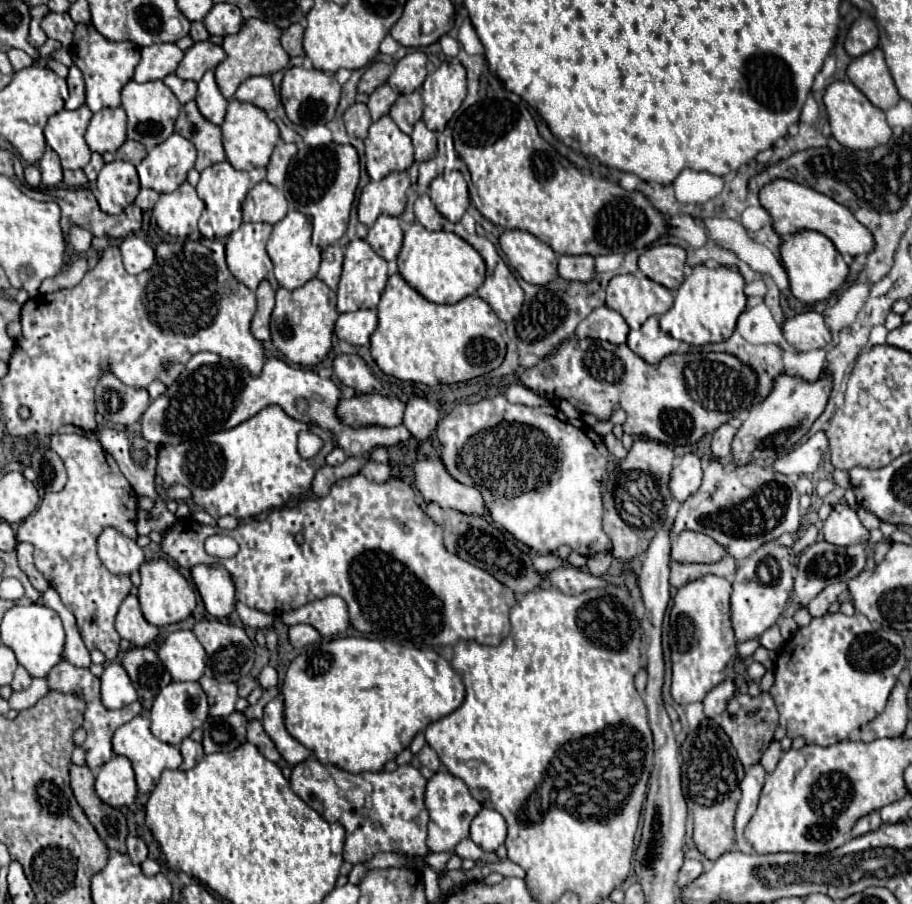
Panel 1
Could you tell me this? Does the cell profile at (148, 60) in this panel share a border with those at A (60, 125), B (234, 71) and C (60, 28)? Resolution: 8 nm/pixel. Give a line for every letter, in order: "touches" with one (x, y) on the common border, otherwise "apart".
A: apart
B: apart
C: apart

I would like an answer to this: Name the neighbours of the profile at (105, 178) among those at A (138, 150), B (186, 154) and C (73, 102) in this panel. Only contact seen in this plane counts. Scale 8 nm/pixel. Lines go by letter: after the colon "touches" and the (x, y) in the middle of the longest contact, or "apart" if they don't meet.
A: touches (126, 160)
B: touches (138, 176)
C: apart

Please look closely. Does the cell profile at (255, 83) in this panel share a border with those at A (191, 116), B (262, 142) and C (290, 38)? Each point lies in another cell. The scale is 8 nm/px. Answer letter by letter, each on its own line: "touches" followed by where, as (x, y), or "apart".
A: apart
B: touches (252, 104)
C: apart

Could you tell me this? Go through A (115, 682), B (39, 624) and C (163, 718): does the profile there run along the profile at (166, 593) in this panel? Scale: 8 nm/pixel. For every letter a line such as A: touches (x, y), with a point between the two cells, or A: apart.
A: apart
B: apart
C: apart

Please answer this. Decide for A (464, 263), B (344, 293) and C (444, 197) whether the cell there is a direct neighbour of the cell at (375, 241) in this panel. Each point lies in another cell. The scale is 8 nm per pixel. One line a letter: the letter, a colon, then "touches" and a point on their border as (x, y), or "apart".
A: touches (401, 244)
B: touches (374, 251)
C: apart

